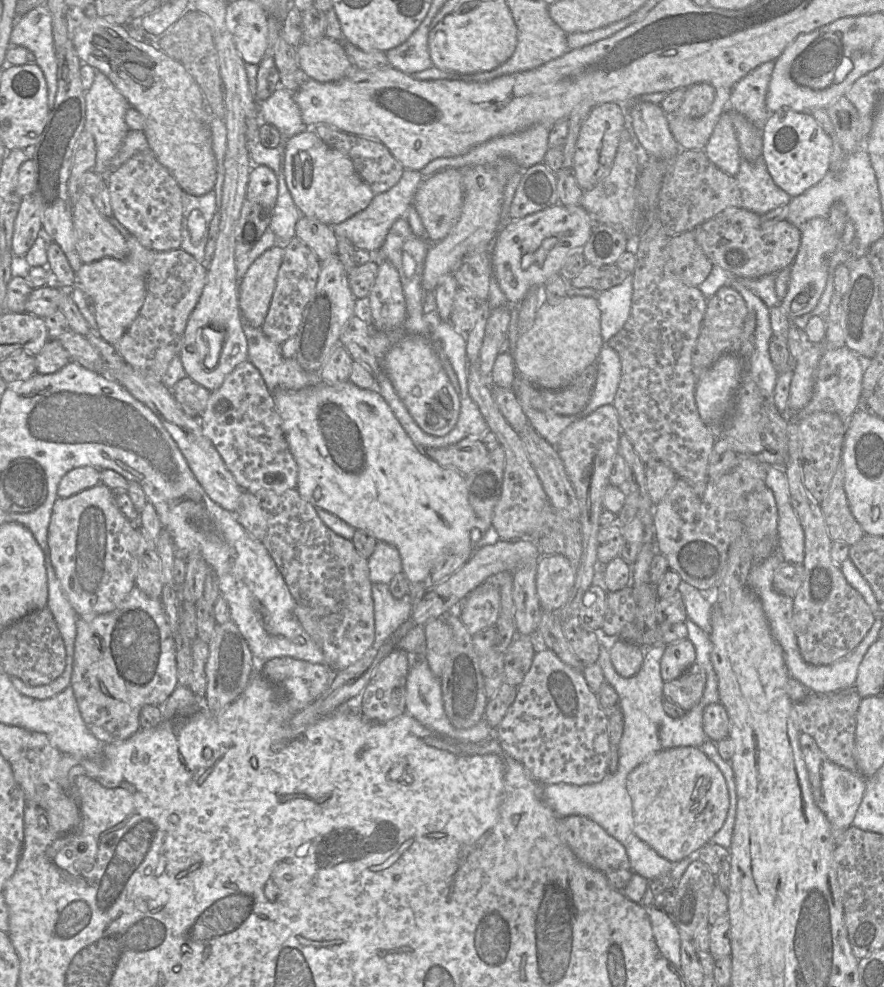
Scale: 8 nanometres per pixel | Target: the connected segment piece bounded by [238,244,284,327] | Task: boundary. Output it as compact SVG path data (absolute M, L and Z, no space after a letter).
M282 244L267 249L248 268L239 282L238 301L242 319L260 327L265 319L284 255Z

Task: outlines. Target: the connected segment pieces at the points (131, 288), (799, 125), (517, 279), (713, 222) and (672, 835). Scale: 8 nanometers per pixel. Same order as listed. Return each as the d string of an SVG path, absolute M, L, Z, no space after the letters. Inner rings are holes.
M130 235L127 238L129 253L124 259L103 258L92 263L83 263L77 272L77 284L93 304L93 314L97 323L97 333L114 345L123 336L137 317L146 295L145 278L153 262L153 251L145 248Z
M793 110L770 113L762 133L762 160L773 181L792 198L816 185L831 170L833 140L810 113Z
M556 204L524 218L511 220L498 232L490 249L493 278L505 295L508 305L516 305L535 286L545 285L559 274L566 259L581 252L595 226L592 218L582 205L567 207Z
M730 207L703 223L696 230L697 242L716 267L721 267L734 277L758 278L778 273L793 263L801 242L801 233L798 227L788 220L780 221L771 227L762 227L761 215L742 207Z
M685 746L665 749L652 755L646 761L637 766L626 778L626 789L631 798L633 809L633 822L635 825L635 835L627 836L635 844L643 844L643 842L652 849L652 851L660 858L670 859L671 862L677 863L677 857L684 858L697 851L705 844L709 843L712 837L718 832L726 819L729 809L729 793L727 784L722 772L700 749L700 747Z

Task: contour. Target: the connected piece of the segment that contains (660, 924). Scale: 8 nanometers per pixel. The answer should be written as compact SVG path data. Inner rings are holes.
M655 906L645 908L658 948L667 960L680 968L681 935L674 920L664 910Z

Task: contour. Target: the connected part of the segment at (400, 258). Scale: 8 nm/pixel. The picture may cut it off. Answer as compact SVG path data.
M405 217L391 226L381 248L374 253L373 260L390 262L399 272L401 283L406 278L423 273L427 252L431 242L416 236Z

